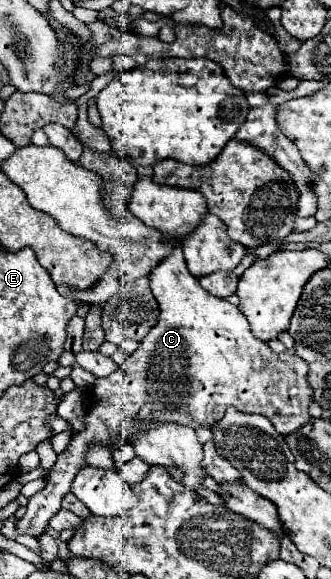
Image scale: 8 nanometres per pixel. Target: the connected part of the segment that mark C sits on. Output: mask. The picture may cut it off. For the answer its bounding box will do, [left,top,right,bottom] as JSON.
[17,248,313,538]

